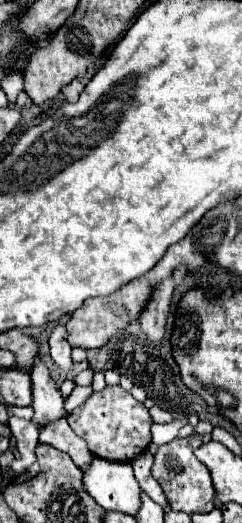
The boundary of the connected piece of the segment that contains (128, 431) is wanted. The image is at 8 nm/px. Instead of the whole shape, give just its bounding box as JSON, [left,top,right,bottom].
[69,385,153,463]

